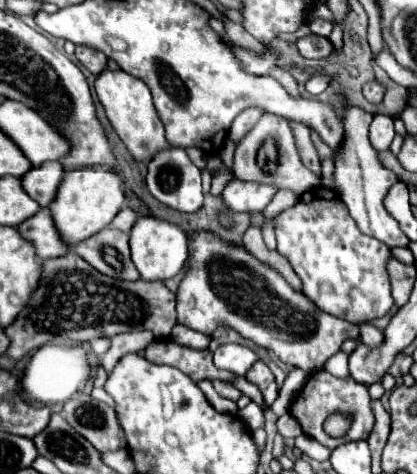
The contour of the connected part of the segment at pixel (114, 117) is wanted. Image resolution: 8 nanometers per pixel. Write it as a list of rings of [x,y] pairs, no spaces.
[[[104,70],[98,80],[96,80],[96,94],[98,94],[98,100],[100,104],[104,106],[106,110],[106,116],[112,124],[112,128],[116,130],[116,134],[120,136],[120,140],[124,142],[124,146],[128,148],[128,152],[134,156],[134,160],[138,162],[148,162],[152,160],[158,152],[162,150],[170,150],[170,144],[164,136],[164,126],[156,114],[156,108],[154,108],[154,102],[152,102],[152,94],[148,90],[148,86],[126,74],[126,72],[110,72],[110,70]]]

